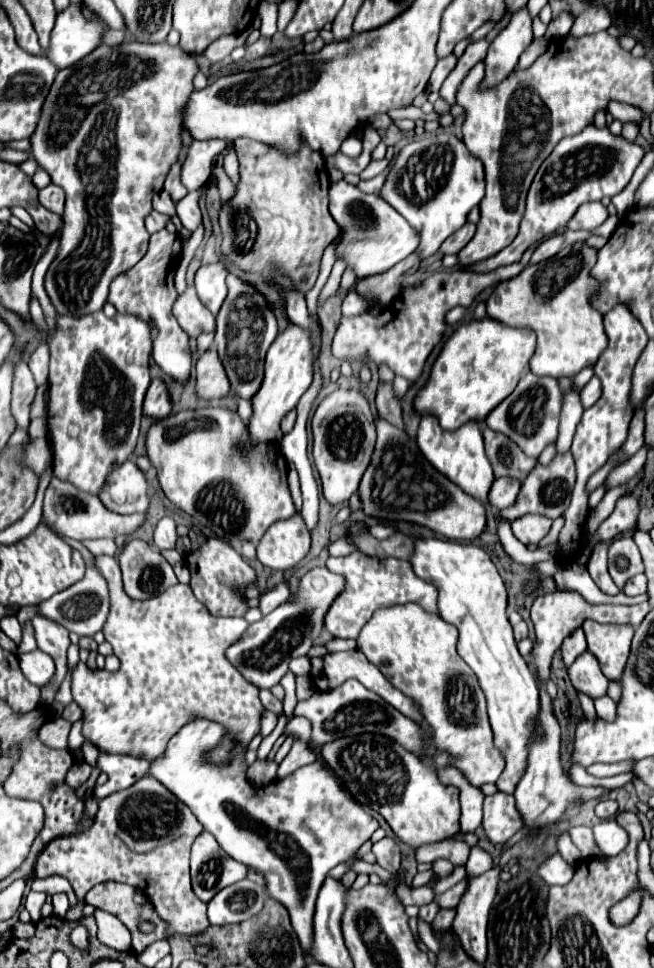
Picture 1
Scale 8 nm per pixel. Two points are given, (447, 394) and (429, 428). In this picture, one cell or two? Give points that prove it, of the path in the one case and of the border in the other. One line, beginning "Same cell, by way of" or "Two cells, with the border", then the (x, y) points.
Two cells, with the border (421, 415), (435, 416), (440, 426), (447, 431), (456, 431), (471, 421), (481, 425)

